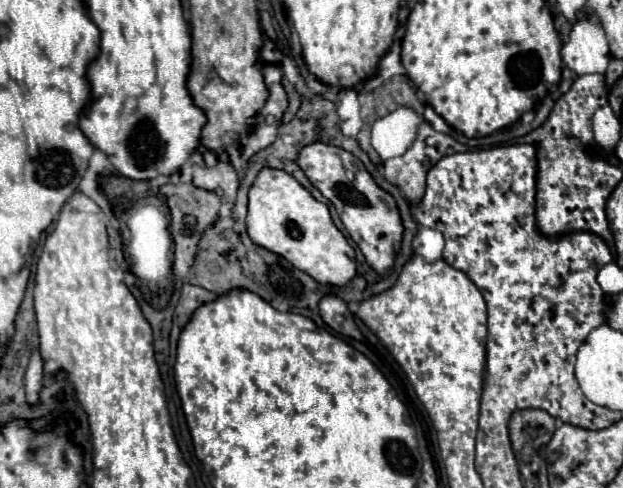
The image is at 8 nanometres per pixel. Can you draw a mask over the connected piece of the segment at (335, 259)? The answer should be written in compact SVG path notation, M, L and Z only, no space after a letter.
M263 168L257 174L249 190L245 224L249 238L257 246L283 256L321 284L345 286L355 276L355 260L347 254L355 250L333 224L329 208L323 202L317 202L291 174L283 170Z

